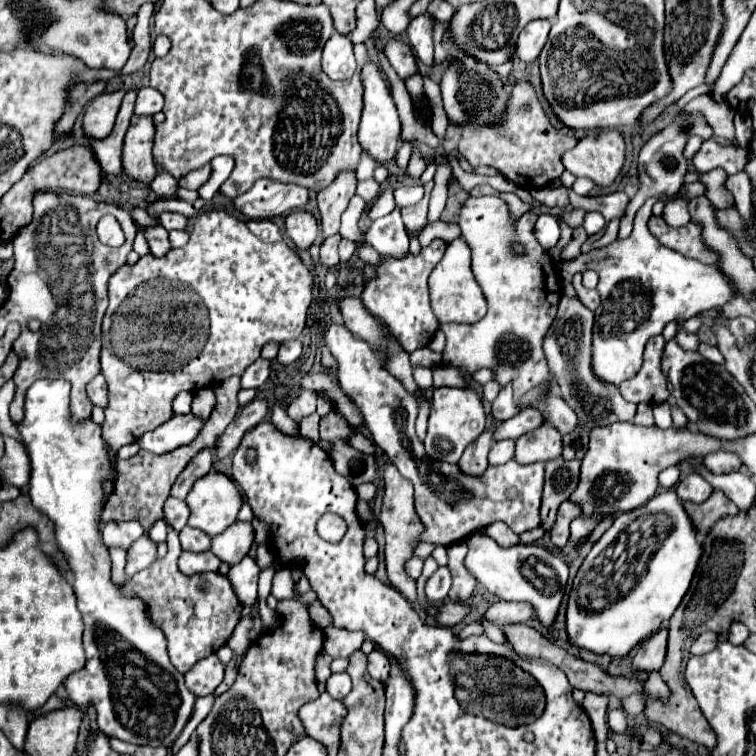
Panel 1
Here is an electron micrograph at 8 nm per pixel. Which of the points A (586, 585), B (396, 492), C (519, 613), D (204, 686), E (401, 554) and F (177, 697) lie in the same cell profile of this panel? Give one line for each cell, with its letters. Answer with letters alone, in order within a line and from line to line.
A
B E
C
D
F

